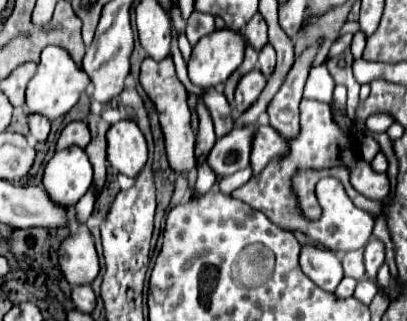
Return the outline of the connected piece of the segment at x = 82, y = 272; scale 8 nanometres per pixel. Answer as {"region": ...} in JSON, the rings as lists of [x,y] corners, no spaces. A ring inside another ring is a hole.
{"region":[[[91,189],[75,205],[77,223],[73,231],[67,235],[67,239],[59,245],[59,251],[57,251],[59,269],[71,287],[89,285],[99,273],[99,261],[97,261],[95,245],[93,245],[93,235],[89,233],[85,225],[85,219],[93,211],[93,203],[95,203],[95,193]]]}

